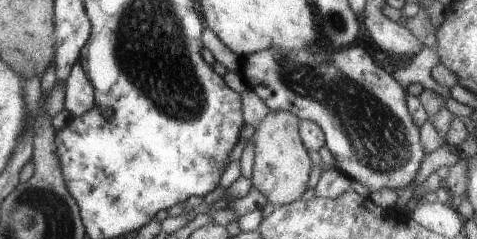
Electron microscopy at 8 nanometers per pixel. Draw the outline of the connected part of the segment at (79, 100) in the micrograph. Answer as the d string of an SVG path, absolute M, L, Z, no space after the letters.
M76 62L71 69L70 75L65 79L64 108L71 117L82 115L95 106L95 91L82 69L80 62Z

